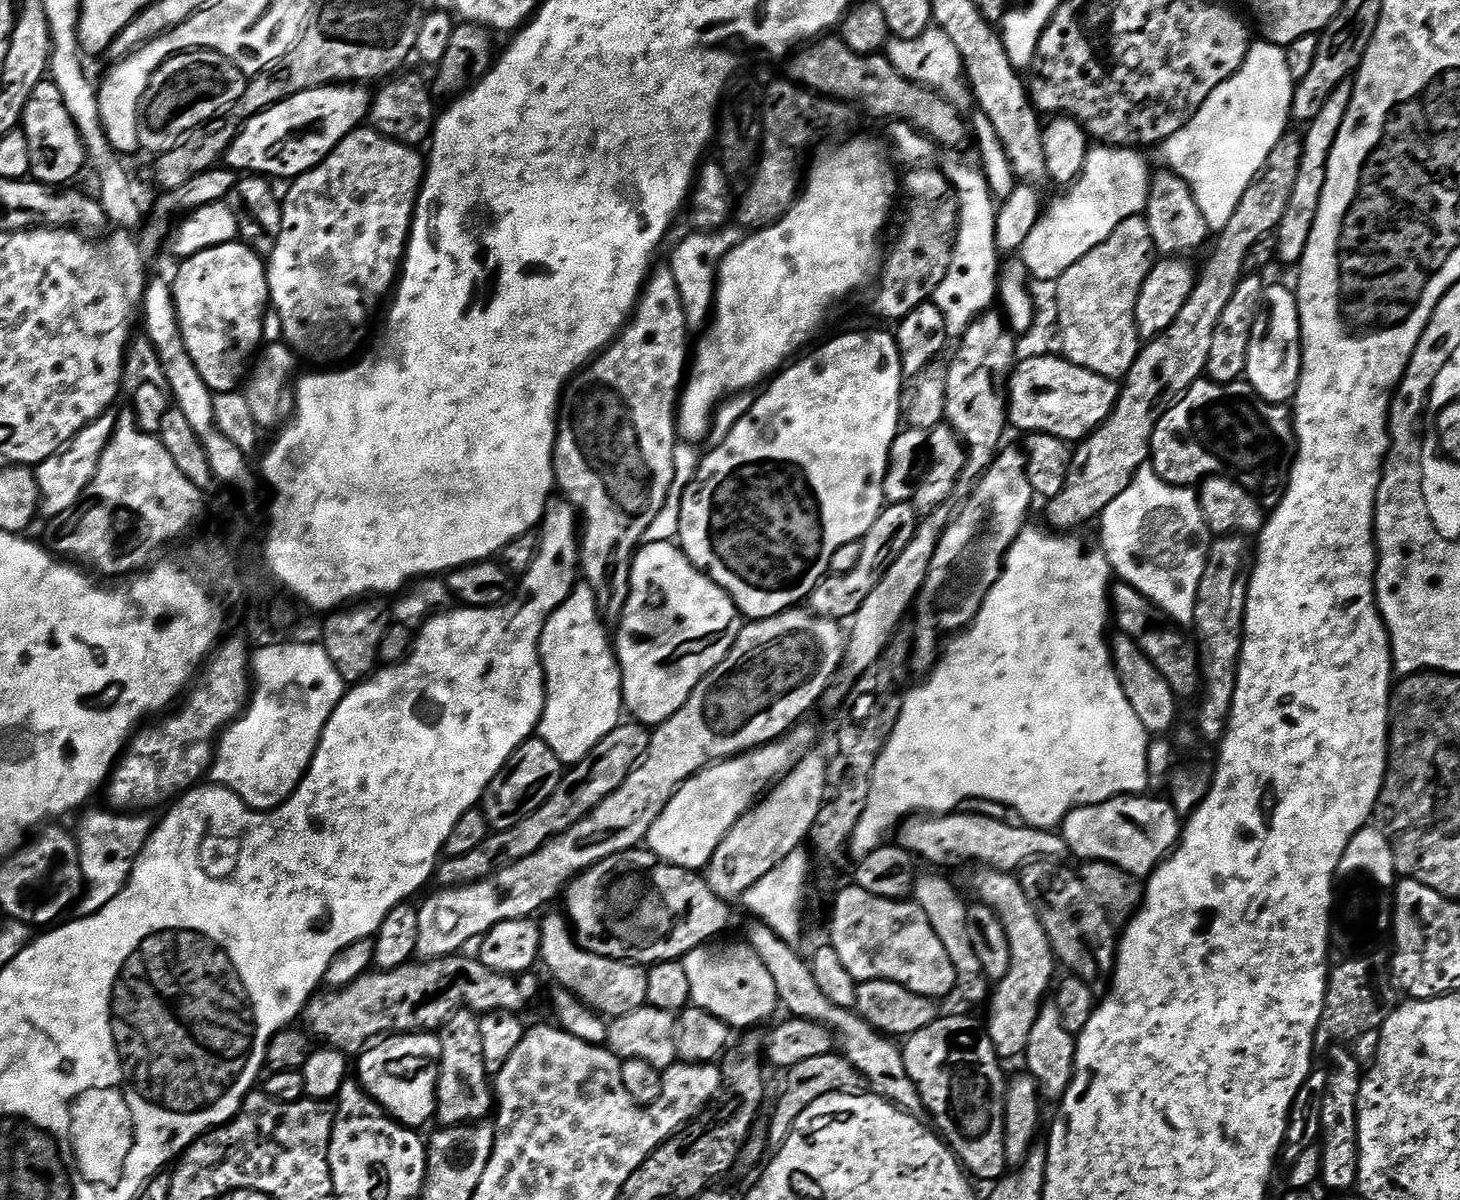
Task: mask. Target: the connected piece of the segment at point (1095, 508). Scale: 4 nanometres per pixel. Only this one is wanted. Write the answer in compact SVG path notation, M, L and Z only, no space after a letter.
M1284 135L1278 142L1278 146L1270 150L1270 158L1266 162L1264 171L1248 187L1246 194L1242 194L1242 202L1238 202L1238 210L1234 210L1230 222L1226 222L1224 229L1215 237L1216 245L1214 240L1208 262L1204 270L1202 268L1199 271L1194 290L1190 298L1186 298L1186 306L1182 306L1178 318L1174 318L1174 322L1170 322L1170 326L1162 334L1158 334L1141 347L1134 366L1130 366L1127 376L1123 377L1120 397L1110 418L1106 418L1106 422L1102 422L1100 428L1095 428L1085 440L1075 445L1062 492L1057 497L1049 499L1046 504L1048 509L1045 510L1044 516L1048 519L1049 529L1076 530L1079 524L1084 524L1087 520L1095 521L1100 513L1106 510L1106 506L1110 506L1110 502L1114 502L1114 498L1118 498L1118 494L1122 494L1122 490L1130 486L1138 469L1149 463L1154 426L1160 421L1162 414L1166 414L1166 410L1172 408L1195 380L1205 375L1210 345L1214 338L1214 326L1218 326L1218 318L1222 318L1222 310L1226 310L1234 290L1238 290L1238 282L1245 275L1246 254L1250 254L1250 246L1254 246L1254 242L1271 237L1275 233L1276 227L1282 222L1282 214L1286 214L1290 194L1294 194L1294 182L1298 182L1298 166L1302 162L1304 142L1299 135L1292 135Z

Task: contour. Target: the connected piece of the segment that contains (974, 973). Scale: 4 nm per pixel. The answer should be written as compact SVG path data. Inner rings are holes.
M917 875L916 884L912 888L914 902L930 918L930 926L934 926L934 934L942 942L946 954L950 954L950 962L954 962L956 975L956 992L968 1004L983 1005L990 996L990 981L982 970L982 962L978 962L978 954L974 954L974 945L970 942L968 929L969 901L960 897L960 892L944 876Z

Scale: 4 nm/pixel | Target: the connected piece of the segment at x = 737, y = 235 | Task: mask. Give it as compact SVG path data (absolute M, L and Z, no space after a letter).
M739 226L719 228L716 232L694 232L689 231L688 237L672 252L670 267L674 274L674 282L678 282L678 294L682 294L682 306L686 314L686 322L689 329L703 329L709 323L714 312L714 301L716 299L716 277L720 264L744 241L745 229Z

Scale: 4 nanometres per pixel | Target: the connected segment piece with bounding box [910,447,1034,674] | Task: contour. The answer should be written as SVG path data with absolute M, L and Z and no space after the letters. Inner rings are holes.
M1019 447L1008 448L997 452L996 460L984 476L976 484L976 489L966 497L964 504L955 509L952 520L940 536L938 548L930 562L930 570L926 574L926 582L922 586L920 595L914 601L914 617L916 625L912 628L910 643L912 645L912 659L910 668L913 673L927 674L932 671L942 651L942 639L965 629L972 623L978 614L986 594L998 582L1001 572L1004 571L1004 559L1018 534L1024 530L1028 511L1032 508L1034 493L1031 488L1030 478L1027 477L1027 458Z

